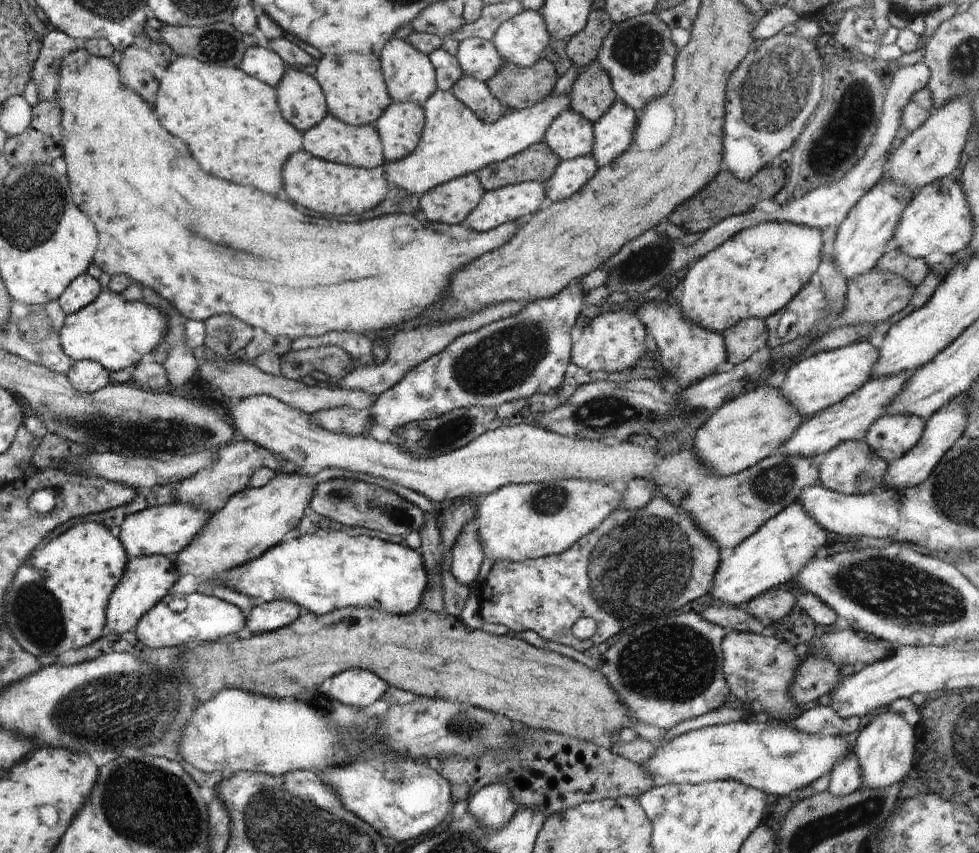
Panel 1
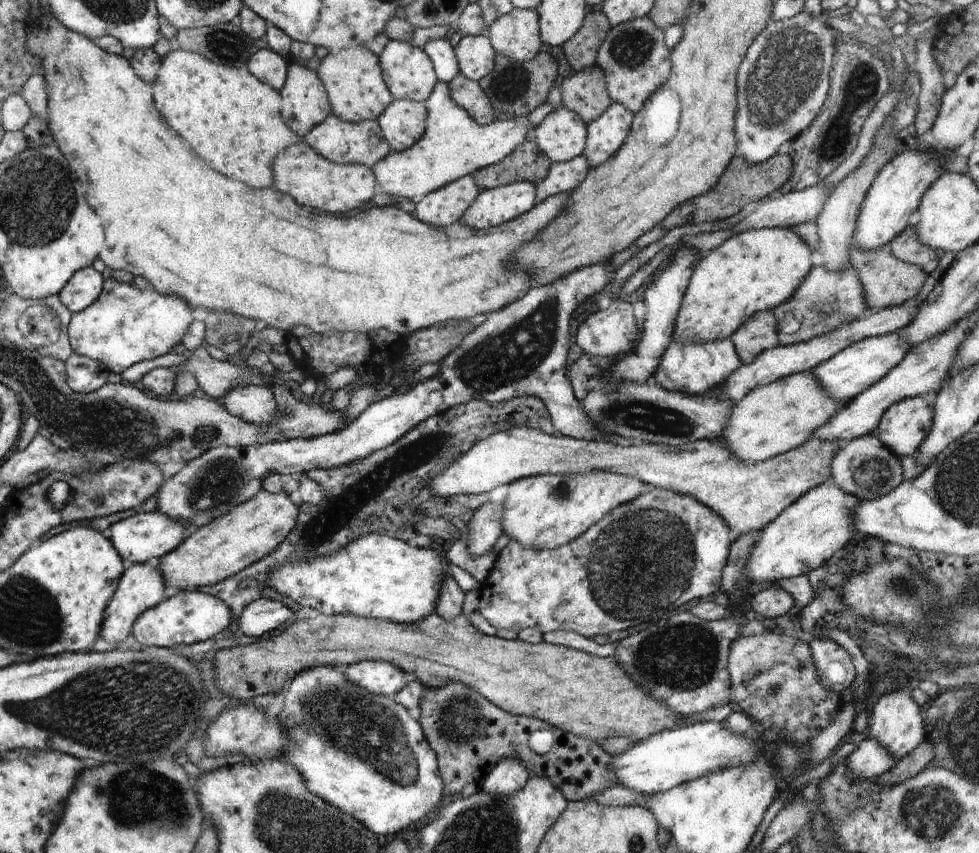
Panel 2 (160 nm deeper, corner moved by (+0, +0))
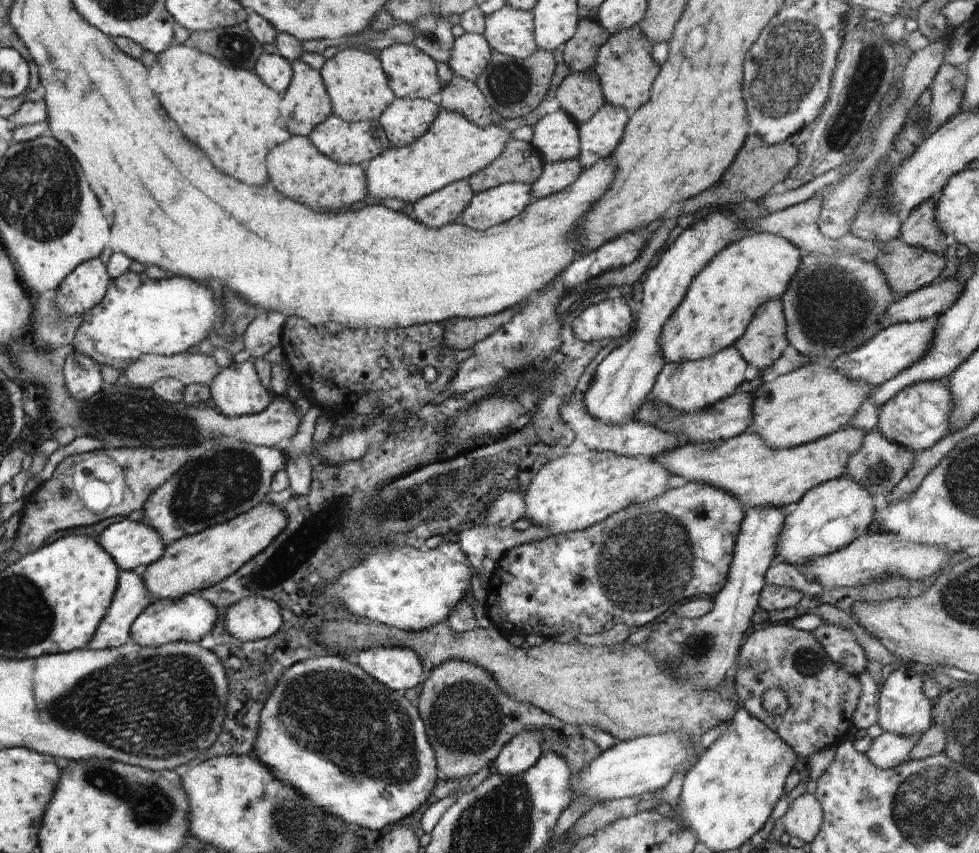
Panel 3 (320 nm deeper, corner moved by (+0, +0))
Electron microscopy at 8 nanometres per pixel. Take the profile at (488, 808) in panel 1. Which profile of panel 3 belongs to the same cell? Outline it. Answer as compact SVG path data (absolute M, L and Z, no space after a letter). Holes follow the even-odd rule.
M522 731L502 747L492 769L506 776L525 773L543 753L543 732Z

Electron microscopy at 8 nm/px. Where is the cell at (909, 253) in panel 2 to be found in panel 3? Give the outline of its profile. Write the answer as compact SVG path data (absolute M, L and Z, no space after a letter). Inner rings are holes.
M935 199L924 201L911 210L909 215L903 216L899 239L903 243L945 255L953 239L938 228L935 206Z

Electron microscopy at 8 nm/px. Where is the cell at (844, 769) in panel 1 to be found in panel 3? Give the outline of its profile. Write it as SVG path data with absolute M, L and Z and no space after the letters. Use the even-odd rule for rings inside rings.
M885 732L873 740L872 746L865 755L873 765L881 769L889 769L909 760L910 751L920 737L921 734L906 736Z

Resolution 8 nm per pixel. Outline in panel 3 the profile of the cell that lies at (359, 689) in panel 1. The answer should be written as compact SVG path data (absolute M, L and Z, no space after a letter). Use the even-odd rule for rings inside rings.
M376 645L360 650L352 659L378 683L395 691L422 684L422 659L408 647Z

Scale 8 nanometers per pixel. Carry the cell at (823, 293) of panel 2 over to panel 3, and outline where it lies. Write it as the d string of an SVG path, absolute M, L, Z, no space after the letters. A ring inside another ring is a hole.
M808 253L801 258L798 270L779 299L783 304L789 344L804 357L815 360L830 354L844 354L872 340L884 329L880 318L896 297L880 267L861 256Z

